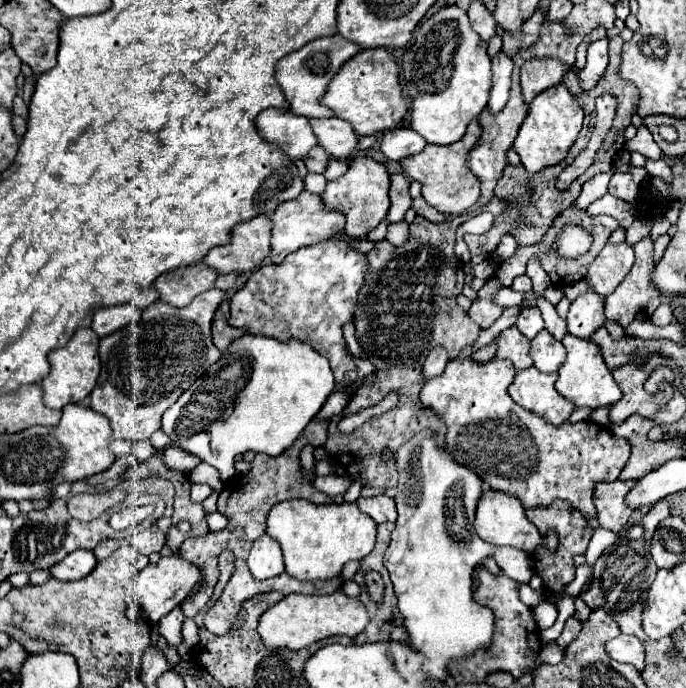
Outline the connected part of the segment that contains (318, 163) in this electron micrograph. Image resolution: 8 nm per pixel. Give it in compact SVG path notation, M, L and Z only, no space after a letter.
M317 145L317 147L313 147L313 149L309 151L309 155L307 155L303 161L305 161L309 173L323 173L325 167L327 167L329 155L327 155L327 151L325 151L323 147Z

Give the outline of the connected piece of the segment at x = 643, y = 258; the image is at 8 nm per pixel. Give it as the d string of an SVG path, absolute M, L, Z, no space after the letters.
M651 237L641 239L633 249L635 249L635 263L633 263L629 275L619 283L619 287L611 295L605 297L605 317L617 321L621 327L627 327L633 319L649 319L653 315L653 311L661 305L659 291L655 291L649 283L649 273L655 267Z

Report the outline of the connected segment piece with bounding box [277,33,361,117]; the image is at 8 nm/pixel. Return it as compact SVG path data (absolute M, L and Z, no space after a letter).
M335 33L331 37L315 39L315 41L307 43L305 47L301 47L299 51L293 51L291 55L283 57L277 63L277 81L279 81L279 85L281 85L283 93L285 93L289 109L293 107L293 113L303 115L303 117L331 117L333 113L327 107L323 107L319 103L319 99L325 93L325 89L327 89L329 81L333 79L333 75L339 71L339 67L347 59L357 55L359 51L361 51L359 45L349 43L339 33Z

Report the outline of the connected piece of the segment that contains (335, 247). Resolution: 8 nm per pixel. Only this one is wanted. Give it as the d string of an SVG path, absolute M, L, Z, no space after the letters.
M333 237L325 239L317 245L301 247L295 253L287 255L281 265L265 265L261 269L255 269L247 283L233 295L231 299L231 317L229 323L233 327L247 327L249 333L275 337L279 341L287 339L299 339L309 343L315 351L319 351L323 357L329 359L333 375L337 385L345 385L345 381L357 381L357 369L353 365L353 359L345 353L345 339L343 339L343 325L353 319L357 293L363 285L363 277L367 273L367 257L363 253L357 253L349 247L347 239Z

